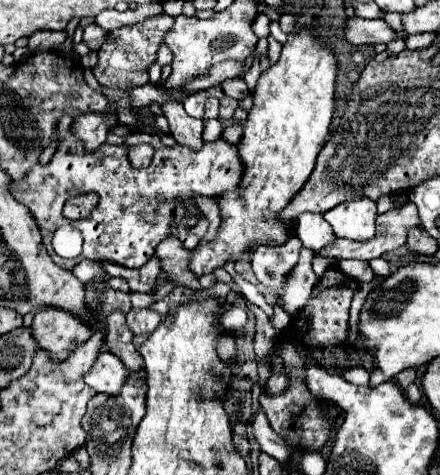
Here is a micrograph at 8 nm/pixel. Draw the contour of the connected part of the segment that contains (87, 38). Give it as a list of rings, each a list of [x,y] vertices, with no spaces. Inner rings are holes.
[[[89,24],[87,28],[85,28],[85,32],[83,32],[83,42],[89,46],[89,48],[99,48],[101,44],[103,44],[103,40],[105,40],[105,36],[107,36],[107,32],[103,30],[103,28],[99,28],[97,24]]]

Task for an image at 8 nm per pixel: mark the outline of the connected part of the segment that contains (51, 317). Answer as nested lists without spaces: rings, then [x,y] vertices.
[[[55,308],[37,312],[31,332],[39,348],[49,352],[53,362],[67,360],[69,354],[91,336],[89,328],[85,328],[81,320],[73,320],[69,312],[57,312]]]

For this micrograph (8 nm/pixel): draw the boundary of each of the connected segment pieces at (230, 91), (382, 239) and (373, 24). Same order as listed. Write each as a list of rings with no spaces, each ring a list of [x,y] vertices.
[[[241,78],[225,80],[225,82],[221,84],[221,90],[223,90],[227,96],[235,98],[235,100],[243,100],[243,98],[249,94],[249,90],[247,90],[247,84],[245,84]]]
[[[407,202],[403,208],[393,208],[385,214],[377,216],[377,232],[371,240],[355,242],[355,240],[335,240],[319,250],[319,256],[329,256],[335,260],[343,258],[355,258],[369,262],[373,258],[383,256],[385,252],[397,250],[407,242],[407,230],[419,226],[419,214],[417,206],[413,202]]]
[[[351,16],[345,22],[345,40],[353,46],[361,44],[387,44],[395,38],[395,30],[387,26],[385,20],[365,20],[359,16]]]

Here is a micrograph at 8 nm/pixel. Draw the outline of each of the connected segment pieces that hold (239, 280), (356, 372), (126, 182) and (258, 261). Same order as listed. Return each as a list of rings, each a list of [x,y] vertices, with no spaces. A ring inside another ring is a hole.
[[[227,262],[223,267],[234,279],[236,284],[240,287],[244,296],[254,305],[259,306],[264,312],[269,314],[269,318],[273,316],[273,306],[267,304],[263,295],[258,291],[257,287],[248,281],[246,281],[241,275],[239,275],[235,269],[235,262]]]
[[[355,366],[355,368],[349,368],[349,370],[345,370],[345,374],[343,374],[343,378],[347,378],[347,380],[351,380],[353,384],[367,384],[369,382],[369,372],[365,370],[365,368],[361,368],[361,366]]]
[[[69,130],[59,142],[49,164],[35,164],[29,168],[25,178],[11,180],[9,190],[13,192],[13,198],[27,206],[37,220],[43,244],[57,266],[73,270],[75,264],[87,258],[95,262],[121,264],[125,268],[141,268],[155,254],[159,242],[171,236],[171,222],[175,218],[177,202],[185,204],[185,228],[193,228],[200,216],[195,196],[215,198],[227,190],[235,190],[241,182],[243,164],[237,156],[237,146],[227,144],[221,138],[217,142],[203,144],[197,152],[181,144],[167,148],[161,144],[159,136],[143,136],[141,132],[133,134],[133,140],[147,142],[155,148],[151,164],[143,170],[131,168],[127,158],[127,150],[131,146],[129,142],[121,146],[103,144],[101,148],[87,152]],[[85,192],[99,194],[95,210],[87,218],[67,220],[63,216],[63,204],[69,198]],[[61,224],[73,224],[83,234],[83,252],[73,260],[61,258],[53,252],[51,238]]]
[[[289,236],[289,240],[281,248],[257,248],[253,250],[251,266],[257,280],[275,296],[283,296],[285,278],[291,274],[299,260],[301,240],[297,236]]]

